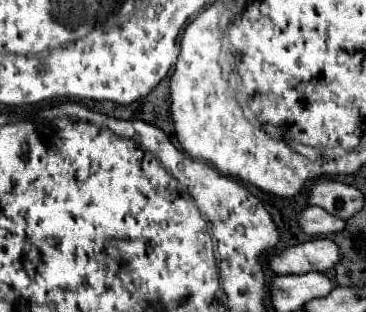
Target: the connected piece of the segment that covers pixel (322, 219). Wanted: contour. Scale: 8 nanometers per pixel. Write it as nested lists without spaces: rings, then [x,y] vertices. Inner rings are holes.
[[[305,206],[297,216],[297,224],[309,236],[327,236],[345,228],[345,222],[341,218],[331,216],[319,206]]]

